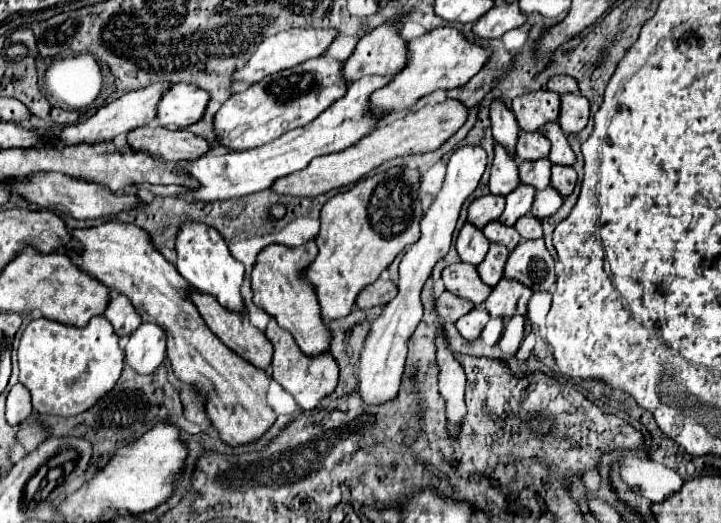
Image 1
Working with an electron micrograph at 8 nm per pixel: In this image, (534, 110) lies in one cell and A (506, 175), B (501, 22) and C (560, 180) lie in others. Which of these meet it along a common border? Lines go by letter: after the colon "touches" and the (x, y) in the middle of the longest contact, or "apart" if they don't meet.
A: apart
B: apart
C: apart

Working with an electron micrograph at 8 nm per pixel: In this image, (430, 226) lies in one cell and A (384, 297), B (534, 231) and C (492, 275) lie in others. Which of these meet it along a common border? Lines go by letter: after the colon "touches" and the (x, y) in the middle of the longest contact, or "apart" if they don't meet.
A: touches (394, 295)
B: apart
C: apart

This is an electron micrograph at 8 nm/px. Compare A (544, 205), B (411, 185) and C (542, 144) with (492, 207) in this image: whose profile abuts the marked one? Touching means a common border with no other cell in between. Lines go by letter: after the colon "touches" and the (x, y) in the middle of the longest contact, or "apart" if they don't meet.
A: apart
B: apart
C: apart

